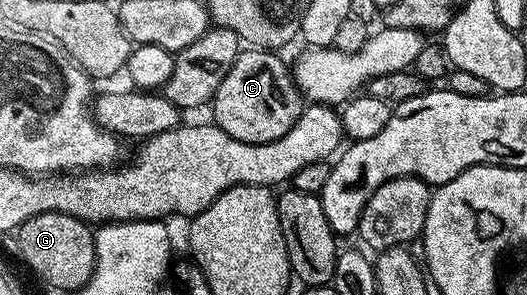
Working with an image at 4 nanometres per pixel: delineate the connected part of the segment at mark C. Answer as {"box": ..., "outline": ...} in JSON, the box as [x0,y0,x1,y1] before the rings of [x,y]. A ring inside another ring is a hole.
{"box":[211,48,303,144],"outline":[[[245,48],[238,53],[235,64],[223,76],[223,84],[215,92],[211,109],[212,121],[227,136],[247,144],[267,144],[279,140],[299,120],[303,109],[303,95],[293,81],[288,65],[269,62],[275,56],[272,49]]]}

